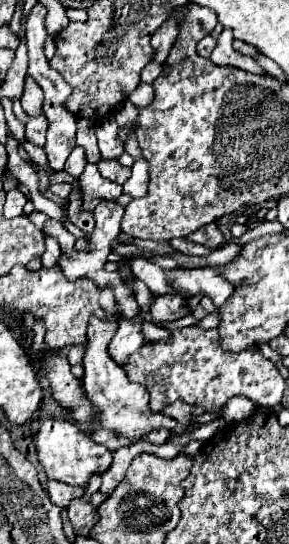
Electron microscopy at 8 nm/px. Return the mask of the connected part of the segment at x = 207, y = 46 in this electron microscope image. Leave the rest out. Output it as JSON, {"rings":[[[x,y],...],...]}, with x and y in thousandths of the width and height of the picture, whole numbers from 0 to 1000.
{"rings":[[[709,66],[696,77],[689,77],[689,85],[682,85],[682,99],[689,103],[702,103],[702,107],[723,107],[730,103],[730,96],[737,96],[737,88],[744,88],[744,70],[737,66]]]}

